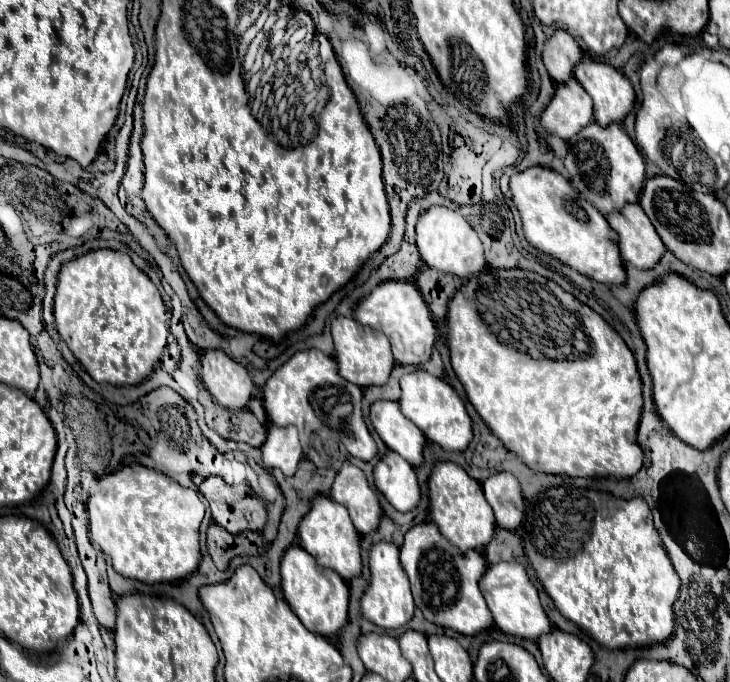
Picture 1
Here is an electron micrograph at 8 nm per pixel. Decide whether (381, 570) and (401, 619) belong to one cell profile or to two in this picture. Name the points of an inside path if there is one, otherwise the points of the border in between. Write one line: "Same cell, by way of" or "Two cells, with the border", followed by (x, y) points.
Same cell, by way of (381, 586), (394, 612)

